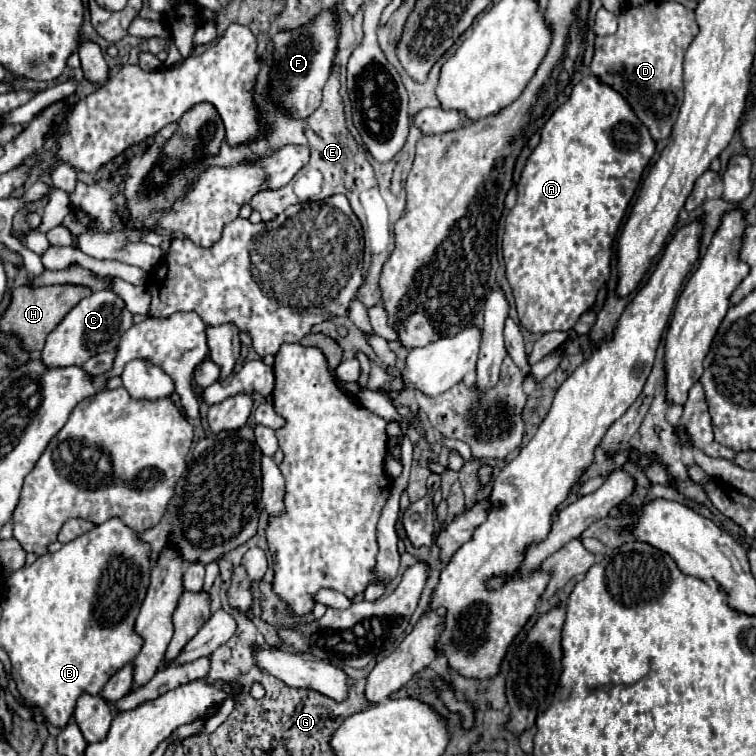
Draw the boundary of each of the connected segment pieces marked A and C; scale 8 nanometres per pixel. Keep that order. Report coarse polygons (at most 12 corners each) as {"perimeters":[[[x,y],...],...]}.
{"perimeters":[[[591,73],[541,129],[503,235],[527,331],[609,277],[655,141]],[[113,291],[79,301],[41,361],[81,367],[115,349],[133,315]]]}

